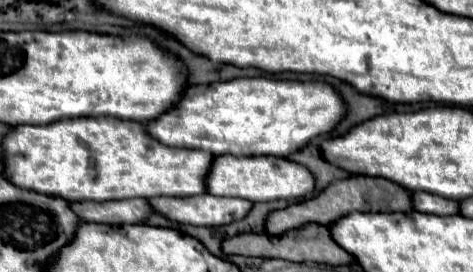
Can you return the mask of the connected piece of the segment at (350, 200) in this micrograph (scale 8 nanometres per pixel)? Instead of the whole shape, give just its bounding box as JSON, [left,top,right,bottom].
[267,175,413,235]

